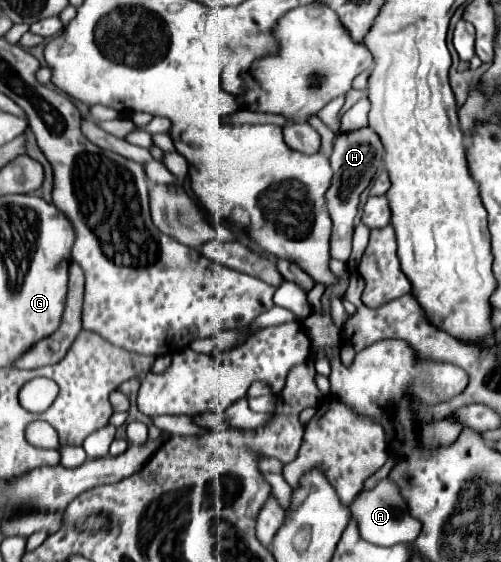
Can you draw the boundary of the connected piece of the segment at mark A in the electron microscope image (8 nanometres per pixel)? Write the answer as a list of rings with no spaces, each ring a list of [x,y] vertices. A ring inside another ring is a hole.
[[[388,478],[380,480],[374,490],[360,492],[356,500],[352,502],[350,510],[352,510],[352,516],[358,520],[360,536],[366,542],[372,542],[378,546],[394,546],[400,542],[412,542],[420,532],[420,522],[408,514],[406,502],[400,496],[398,486],[394,486],[394,482],[390,482]]]

